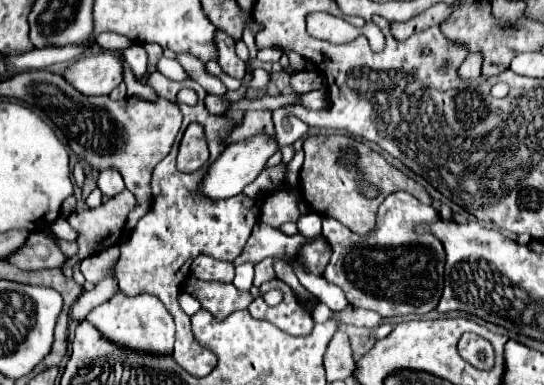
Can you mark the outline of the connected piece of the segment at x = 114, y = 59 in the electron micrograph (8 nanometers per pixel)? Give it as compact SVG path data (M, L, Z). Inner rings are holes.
M114 52L84 56L66 68L64 78L82 94L110 94L124 80L122 56Z

